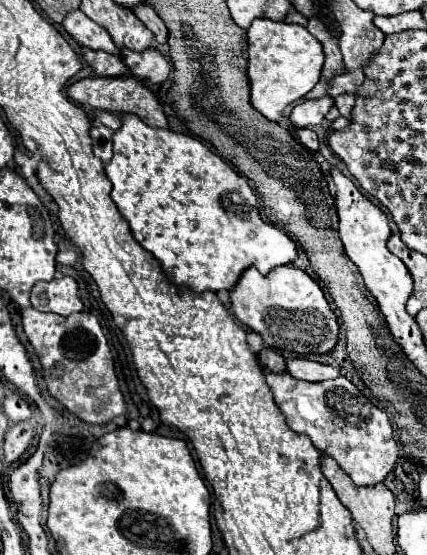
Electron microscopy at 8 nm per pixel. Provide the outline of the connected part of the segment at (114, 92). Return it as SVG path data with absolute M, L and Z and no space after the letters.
M131 75L117 77L117 79L101 79L101 77L87 77L81 81L75 81L67 87L67 93L73 101L81 105L91 105L93 109L103 109L111 113L135 113L139 115L147 125L151 127L167 127L167 119L163 113L163 107L155 99L155 95L137 79Z

